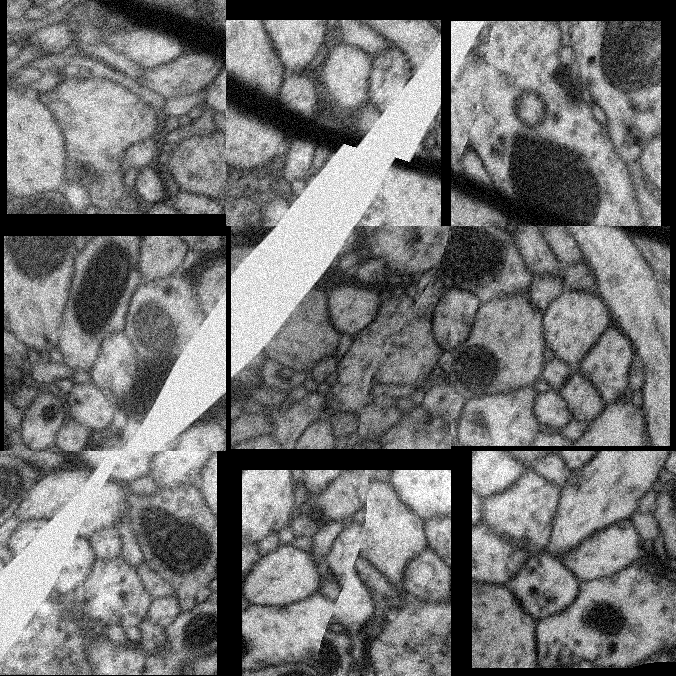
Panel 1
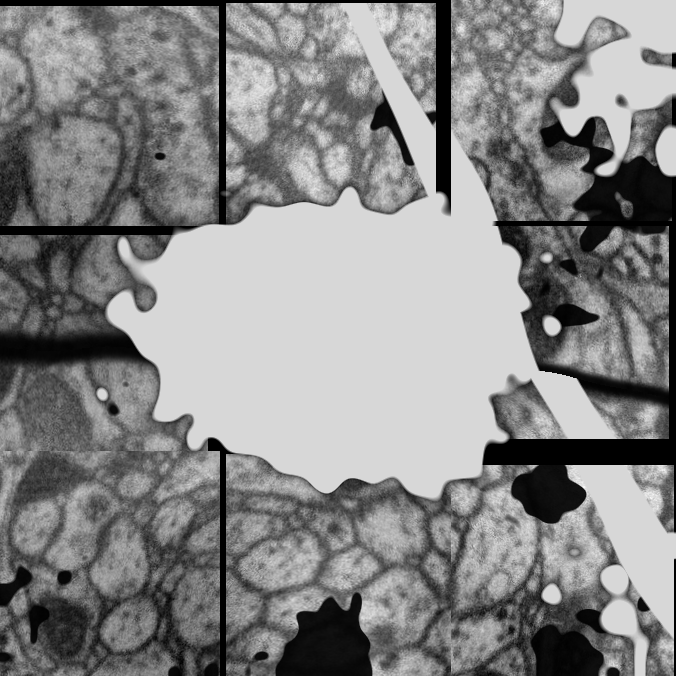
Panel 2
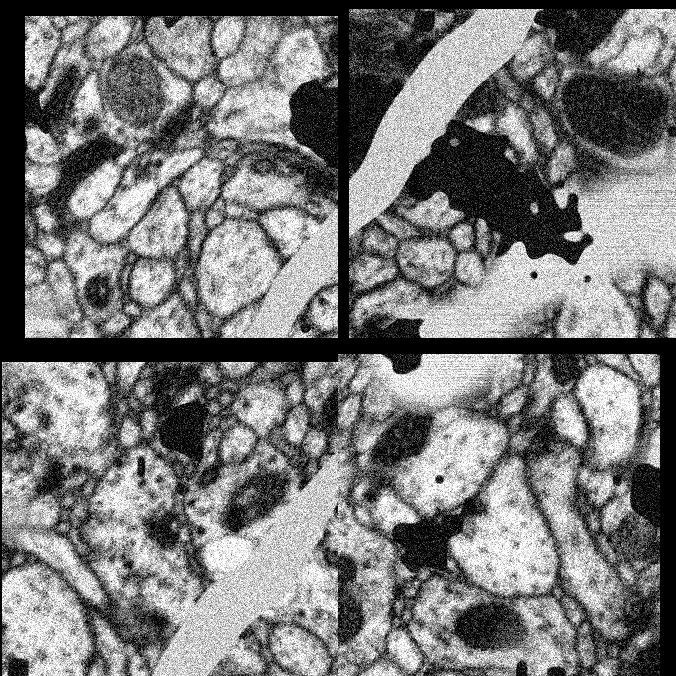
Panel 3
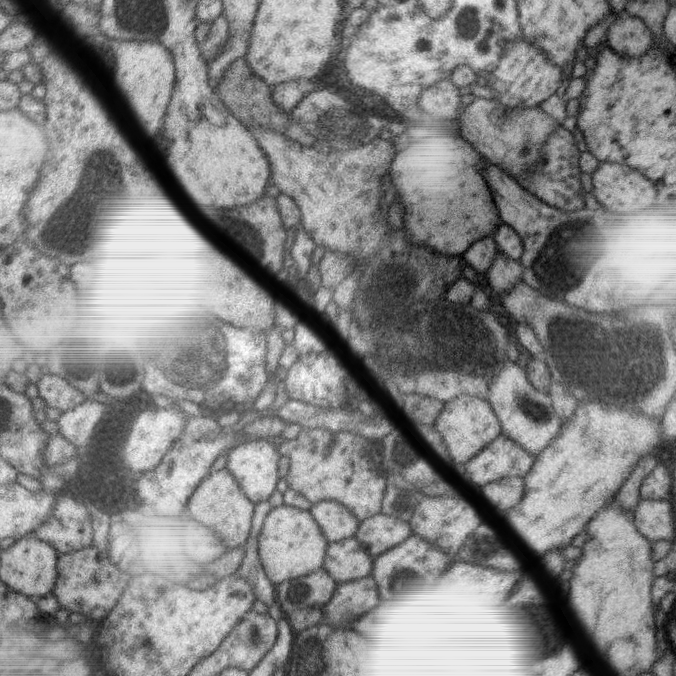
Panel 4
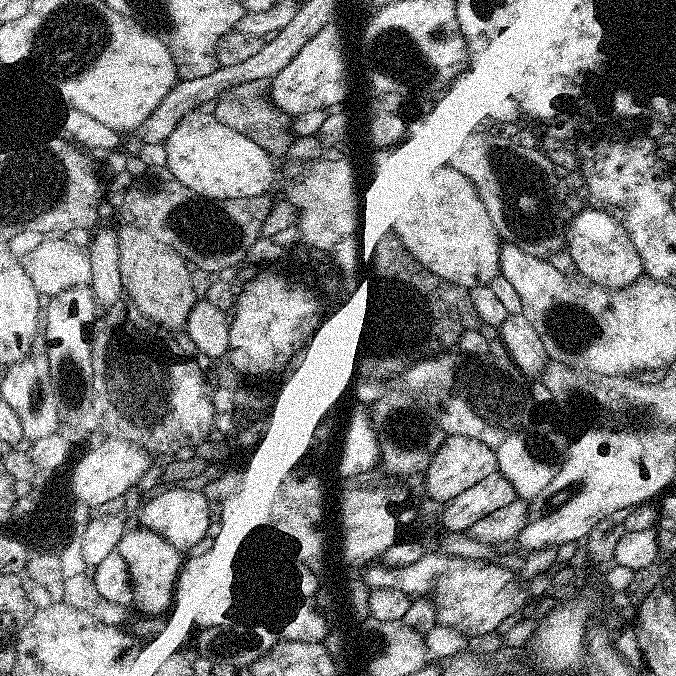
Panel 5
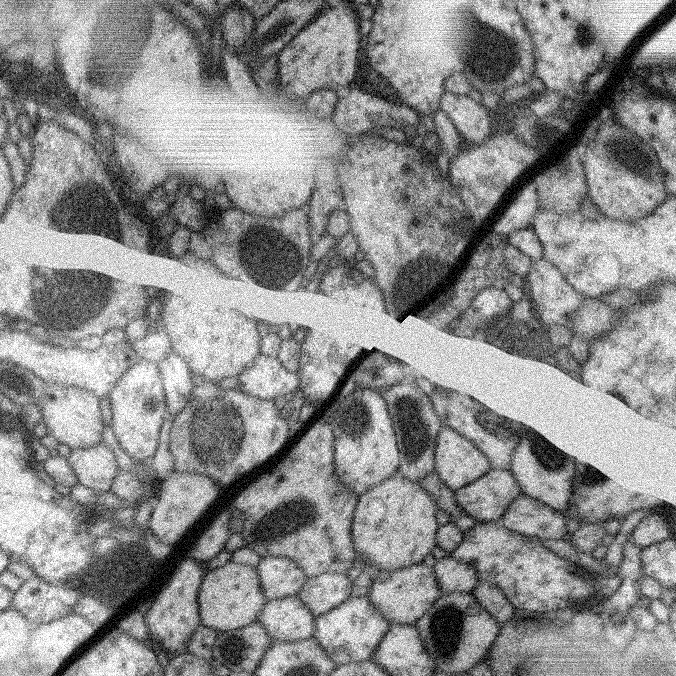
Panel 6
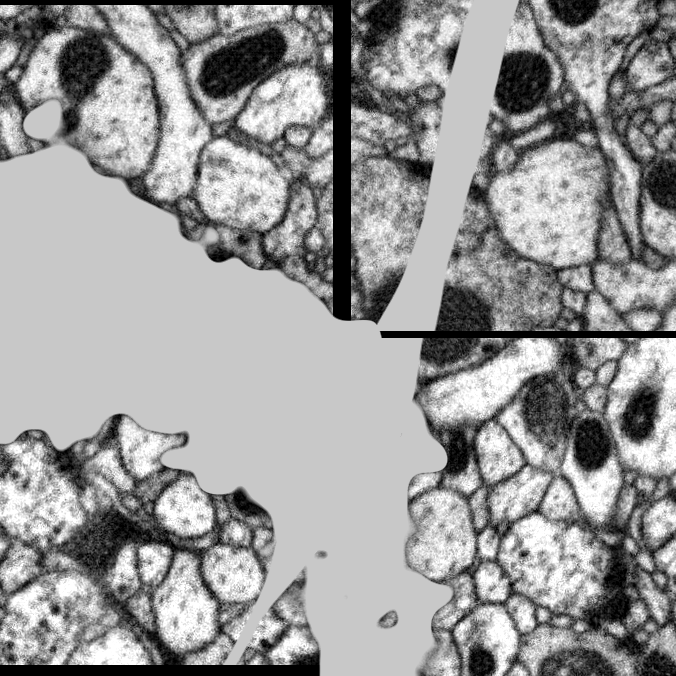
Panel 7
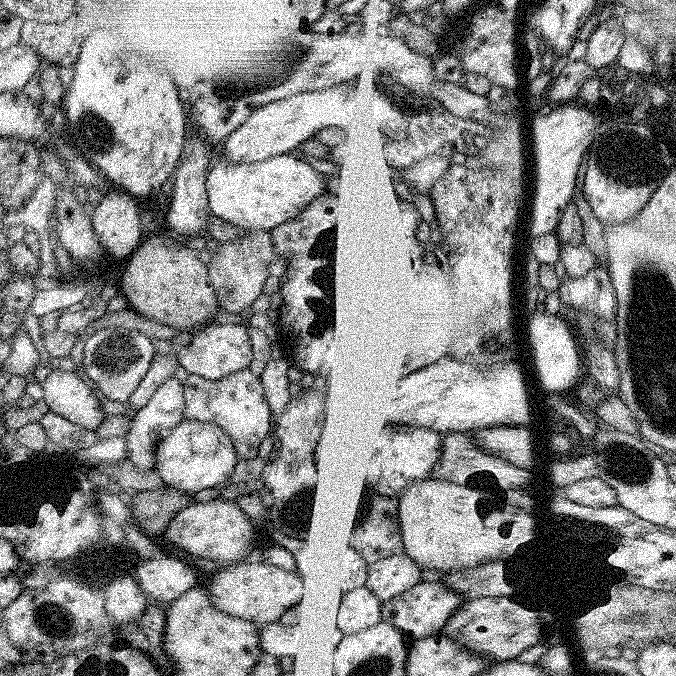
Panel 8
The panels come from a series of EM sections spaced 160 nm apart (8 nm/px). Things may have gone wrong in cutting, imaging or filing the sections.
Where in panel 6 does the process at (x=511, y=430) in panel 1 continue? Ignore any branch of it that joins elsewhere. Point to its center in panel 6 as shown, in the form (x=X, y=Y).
(x=403, y=596)

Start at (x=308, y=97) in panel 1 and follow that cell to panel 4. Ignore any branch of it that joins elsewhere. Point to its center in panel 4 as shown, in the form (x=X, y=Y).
(x=240, y=0)

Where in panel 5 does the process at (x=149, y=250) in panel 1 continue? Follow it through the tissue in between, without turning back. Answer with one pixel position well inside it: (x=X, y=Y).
(x=57, y=264)

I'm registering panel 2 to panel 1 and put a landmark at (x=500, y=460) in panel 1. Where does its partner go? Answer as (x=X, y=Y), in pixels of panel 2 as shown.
(x=373, y=554)

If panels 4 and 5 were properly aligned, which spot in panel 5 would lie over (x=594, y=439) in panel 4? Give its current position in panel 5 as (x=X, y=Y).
(x=588, y=471)

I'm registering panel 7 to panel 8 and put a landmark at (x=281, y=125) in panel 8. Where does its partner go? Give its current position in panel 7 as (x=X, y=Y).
(x=262, y=123)

